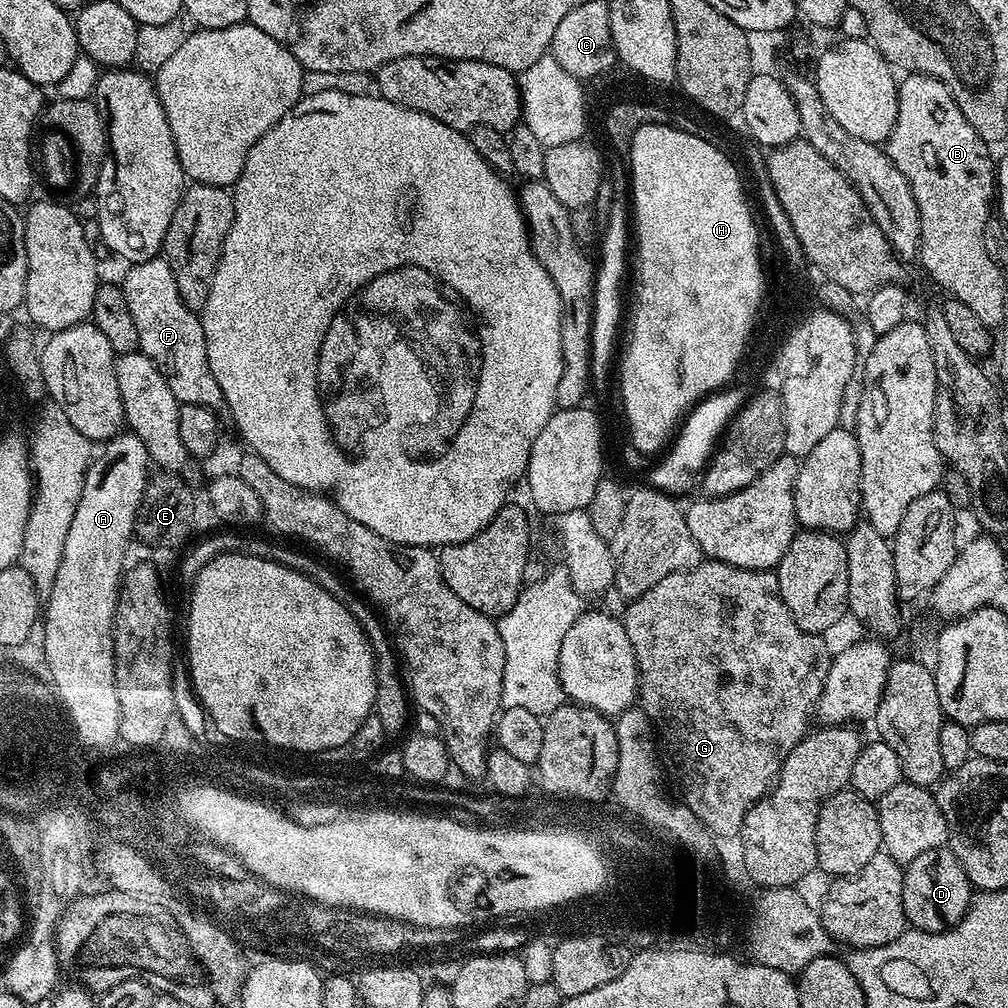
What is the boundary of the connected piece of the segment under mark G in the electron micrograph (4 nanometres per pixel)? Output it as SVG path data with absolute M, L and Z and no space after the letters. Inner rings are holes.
M709 559L690 570L666 574L666 578L662 578L662 582L657 582L655 586L650 586L646 594L627 601L622 619L626 638L630 638L630 646L634 650L636 668L640 671L638 704L655 725L666 756L668 751L668 756L672 759L672 768L676 771L676 780L680 783L681 794L684 795L680 795L682 803L693 811L713 837L739 837L746 814L760 799L768 795L769 788L780 775L780 767L784 764L780 761L780 756L786 759L784 752L789 755L790 750L794 750L794 746L798 746L798 742L804 739L809 731L808 715L813 715L819 702L830 663L830 651L828 652L827 646L824 645L825 637L814 632L803 632L797 626L790 610L786 610L782 602L775 571L746 570Z

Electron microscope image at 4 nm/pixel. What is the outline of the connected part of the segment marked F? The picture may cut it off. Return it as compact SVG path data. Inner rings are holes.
M163 258L136 262L129 268L132 269L122 279L122 287L134 326L138 326L139 351L145 352L156 363L174 398L181 404L223 409L224 395L206 358L206 334L202 330L202 322L199 315L191 312L186 302L182 302L178 282L174 282L174 270L170 270Z

